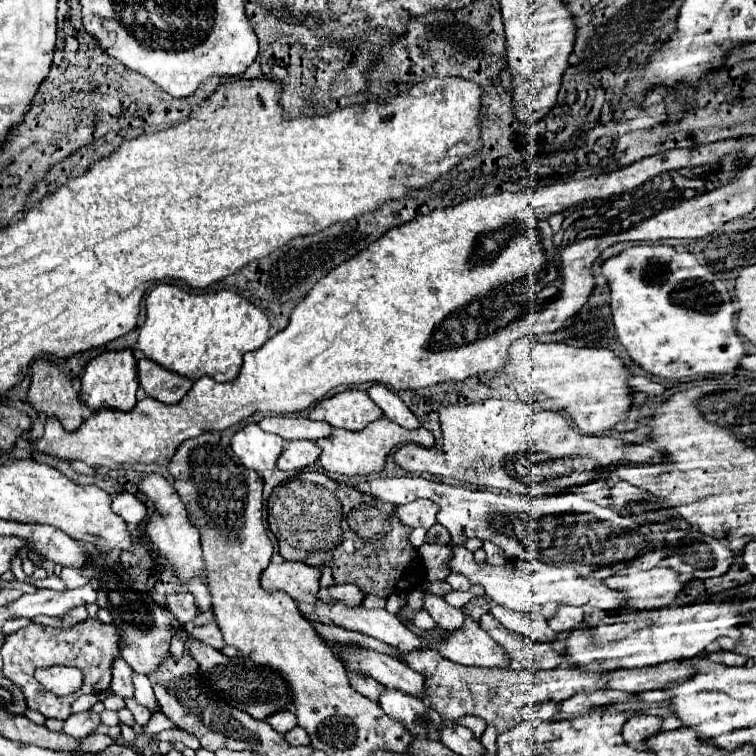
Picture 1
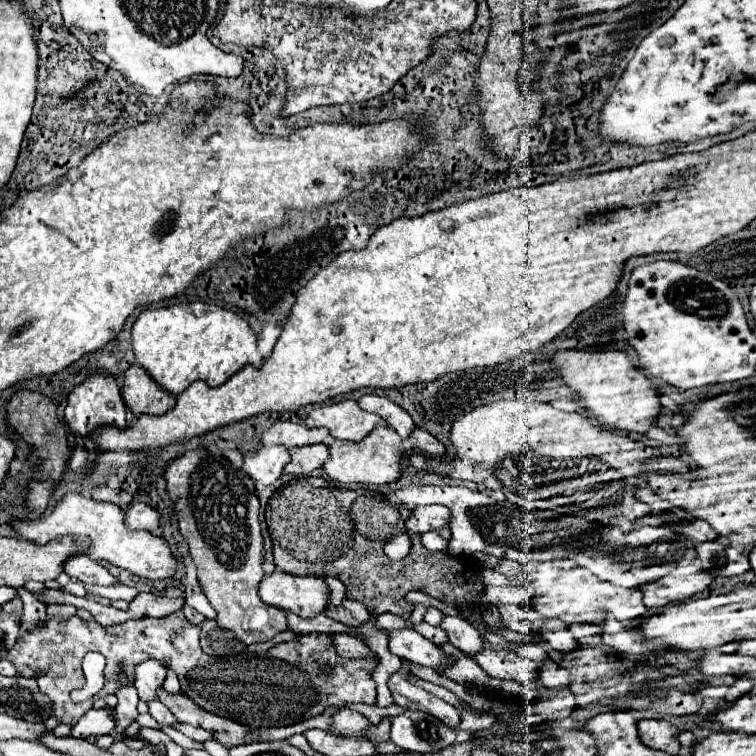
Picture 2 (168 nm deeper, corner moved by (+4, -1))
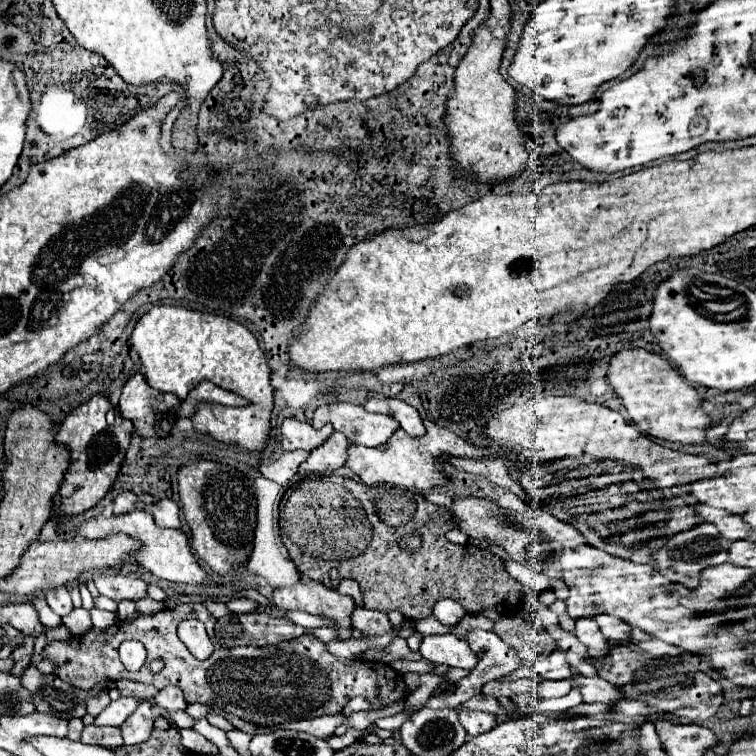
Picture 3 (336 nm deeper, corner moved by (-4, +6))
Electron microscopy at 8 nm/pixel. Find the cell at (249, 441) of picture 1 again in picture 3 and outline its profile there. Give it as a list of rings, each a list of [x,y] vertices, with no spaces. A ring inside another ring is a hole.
[[[293,450],[293,452],[283,452],[275,462],[271,464],[261,464],[259,470],[265,478],[277,482],[277,484],[285,484],[289,482],[295,474],[299,464],[309,456],[309,452],[305,450]]]

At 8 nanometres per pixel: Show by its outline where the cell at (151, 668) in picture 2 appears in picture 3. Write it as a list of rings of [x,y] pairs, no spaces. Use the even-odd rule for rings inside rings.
[[[167,686],[167,688],[159,690],[159,694],[153,696],[153,704],[167,708],[167,710],[185,710],[187,708],[187,702],[185,702],[179,686]]]

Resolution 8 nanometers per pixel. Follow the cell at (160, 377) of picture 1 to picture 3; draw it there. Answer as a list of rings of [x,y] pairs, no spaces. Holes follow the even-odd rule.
[[[141,372],[133,374],[123,386],[119,410],[121,416],[131,420],[141,436],[165,436],[173,424],[151,424],[151,412],[165,414],[179,404],[179,398],[169,392],[151,388]]]

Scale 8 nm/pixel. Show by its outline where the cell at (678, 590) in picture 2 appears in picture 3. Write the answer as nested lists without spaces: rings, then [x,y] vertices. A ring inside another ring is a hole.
[[[723,564],[699,572],[699,586],[691,590],[691,596],[679,598],[679,604],[695,612],[725,610],[727,604],[721,600],[733,594],[733,572],[749,572],[749,570]]]

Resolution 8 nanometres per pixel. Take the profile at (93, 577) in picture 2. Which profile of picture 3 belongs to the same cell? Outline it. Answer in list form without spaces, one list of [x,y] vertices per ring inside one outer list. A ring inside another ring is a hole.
[[[93,572],[93,582],[99,590],[99,594],[111,598],[111,600],[137,600],[147,596],[147,582],[143,582],[139,576],[123,576],[123,574],[111,574],[111,572]]]

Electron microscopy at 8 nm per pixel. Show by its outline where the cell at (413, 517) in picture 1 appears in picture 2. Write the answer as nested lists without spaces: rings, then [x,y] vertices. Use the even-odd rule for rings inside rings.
[[[423,505],[413,511],[413,515],[407,519],[405,527],[409,533],[425,533],[425,531],[437,531],[441,537],[451,537],[451,513],[443,505]]]

